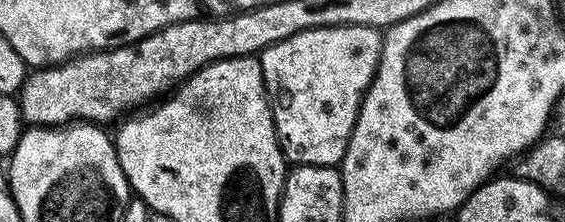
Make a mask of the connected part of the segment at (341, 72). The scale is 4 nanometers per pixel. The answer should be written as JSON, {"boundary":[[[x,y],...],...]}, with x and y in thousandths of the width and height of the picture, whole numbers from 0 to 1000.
{"boundary":[[[563,122],[513,158],[499,194],[485,194],[458,243],[467,360],[467,414],[474,428],[485,572],[492,608],[503,721],[526,743],[600,748],[612,698],[634,500],[655,374],[665,351],[665,306],[676,230],[674,135],[662,122]]]}

